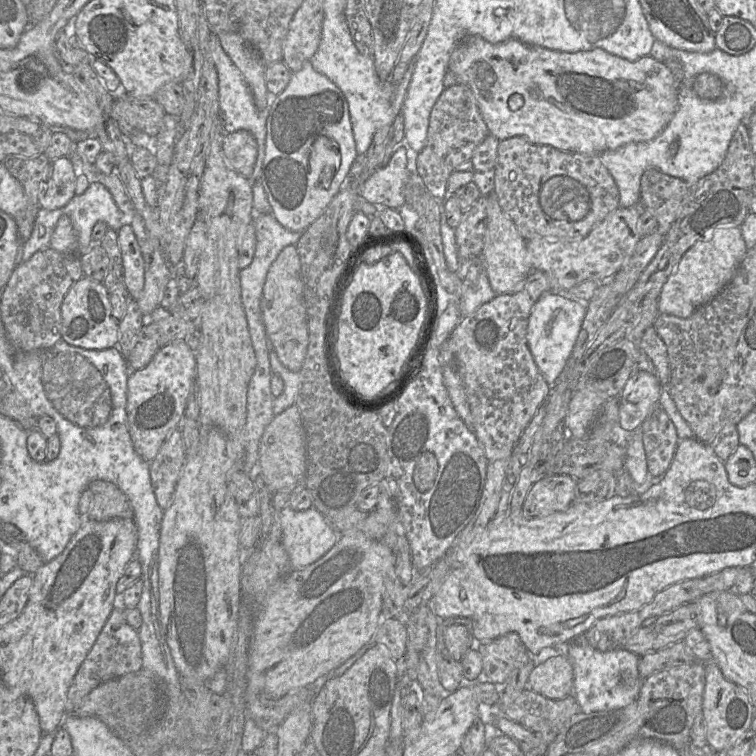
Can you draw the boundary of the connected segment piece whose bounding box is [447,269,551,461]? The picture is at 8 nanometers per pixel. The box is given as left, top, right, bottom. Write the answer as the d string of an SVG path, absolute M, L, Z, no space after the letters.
M533 269L517 292L498 294L475 312L462 317L447 339L461 378L473 419L473 432L484 449L488 461L510 457L524 429L548 396L550 387L536 366L527 345L529 315L535 302L551 290L546 273Z

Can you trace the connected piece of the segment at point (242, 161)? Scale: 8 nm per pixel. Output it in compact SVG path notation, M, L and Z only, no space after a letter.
M238 130L224 136L222 150L229 166L240 175L250 178L257 159L258 145L247 130Z

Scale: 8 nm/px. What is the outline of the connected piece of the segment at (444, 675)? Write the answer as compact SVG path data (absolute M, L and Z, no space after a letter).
M446 618L439 627L437 625L436 653L438 676L443 688L450 693L458 690L463 681L462 658L461 660L454 659L448 652L444 642L445 630L454 624L465 626L467 630L467 649L472 647L472 640L474 638L472 622L468 618Z

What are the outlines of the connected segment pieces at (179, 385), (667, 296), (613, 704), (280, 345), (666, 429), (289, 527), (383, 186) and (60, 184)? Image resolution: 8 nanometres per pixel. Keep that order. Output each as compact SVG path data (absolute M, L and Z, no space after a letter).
M184 340L162 346L147 366L130 371L126 401L128 428L135 451L145 461L151 462L171 431L180 428L194 384L196 355Z
M717 227L705 234L685 252L664 283L657 302L659 313L680 318L691 316L699 306L715 298L731 281L747 250L740 227Z
M583 636L578 637L578 641L564 647L564 653L573 665L572 694L579 704L580 712L617 710L635 701L643 682L638 671L640 656L625 648L600 651L587 644Z
M296 245L286 246L270 266L263 288L261 310L267 338L280 362L290 371L299 372L307 353L309 336Z
M656 404L639 428L651 476L662 477L673 459L679 438L665 410Z
M289 505L280 511L282 544L293 570L301 570L325 555L338 541L332 524L314 507L307 510L294 510Z
M396 148L388 164L377 168L360 186L359 196L372 204L398 209L405 203L404 187L409 175L406 149Z
M69 157L51 160L39 190L40 207L55 210L65 206L76 195L76 177L74 165Z

